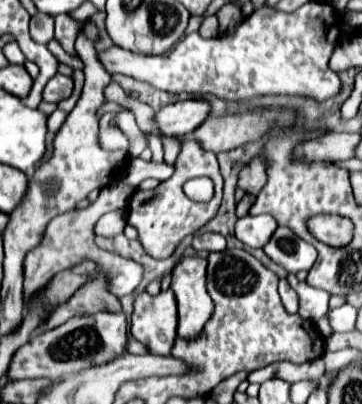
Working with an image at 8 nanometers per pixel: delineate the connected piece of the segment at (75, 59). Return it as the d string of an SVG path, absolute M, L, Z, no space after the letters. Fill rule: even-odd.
M55 39L53 41L49 41L49 45L47 45L51 51L53 51L53 55L57 57L57 59L61 59L61 63L64 63L73 69L83 70L84 64L79 56L72 56L65 51L63 51L63 47L59 47L59 43L55 43Z

